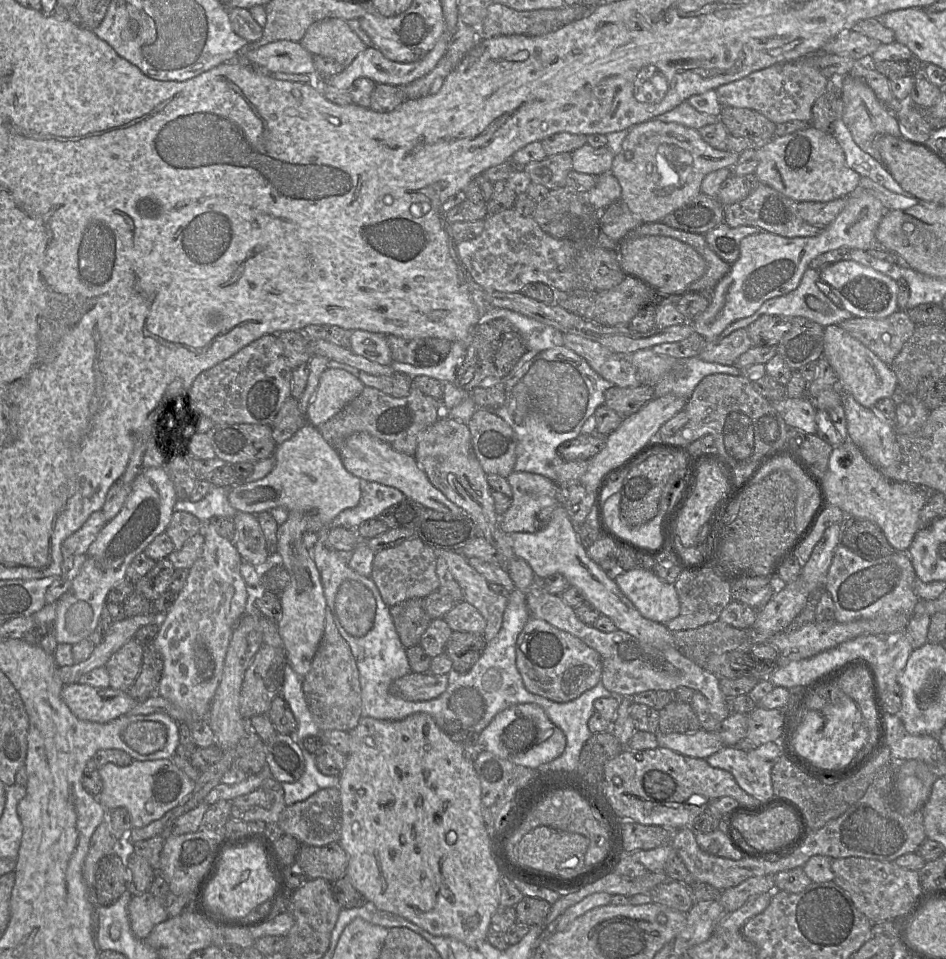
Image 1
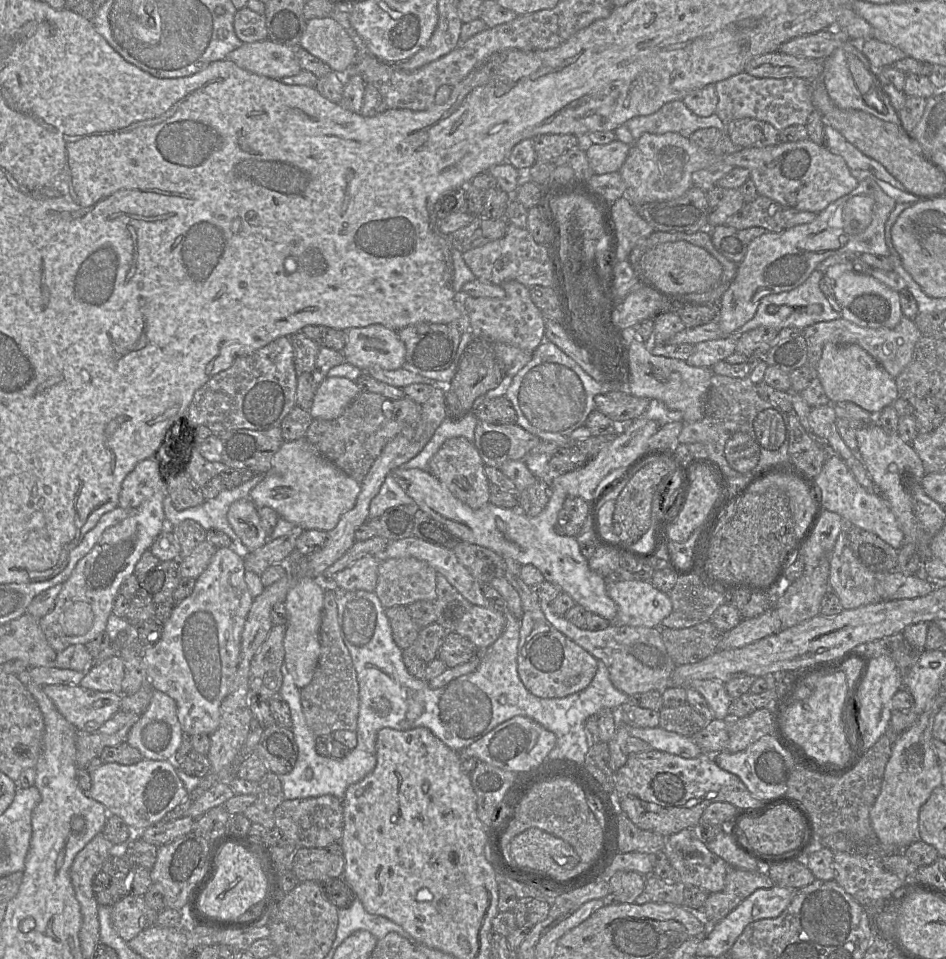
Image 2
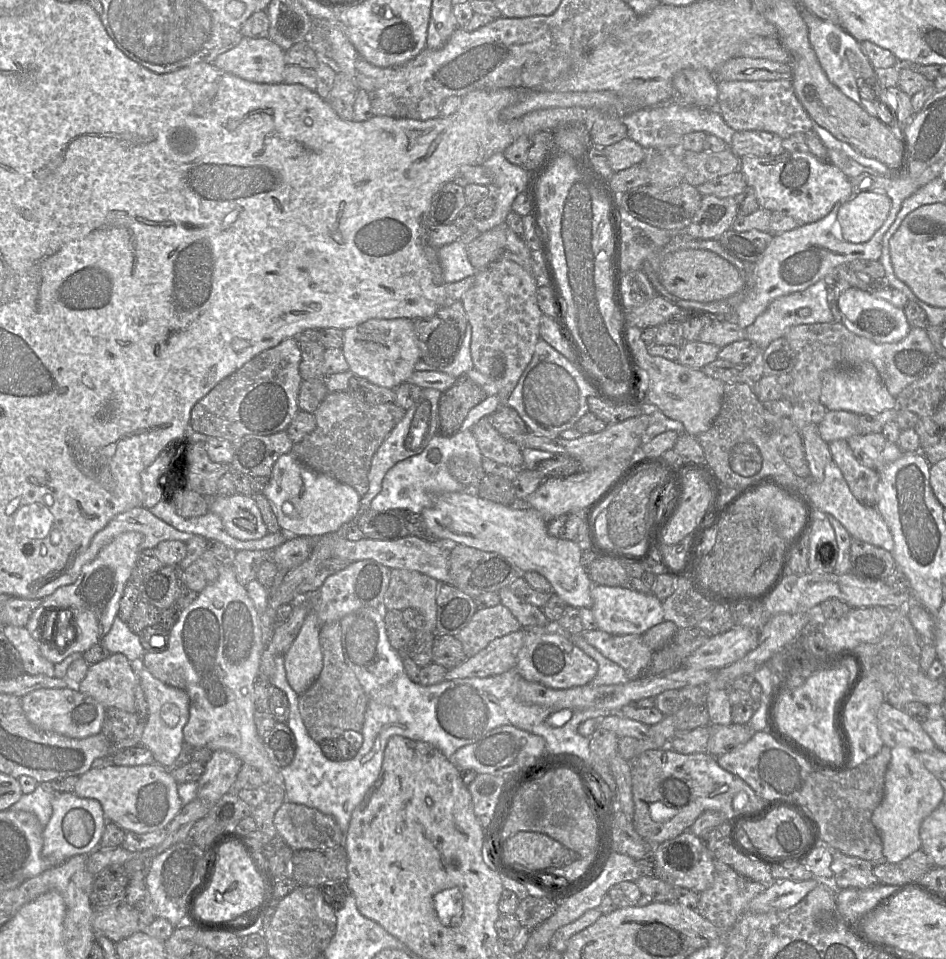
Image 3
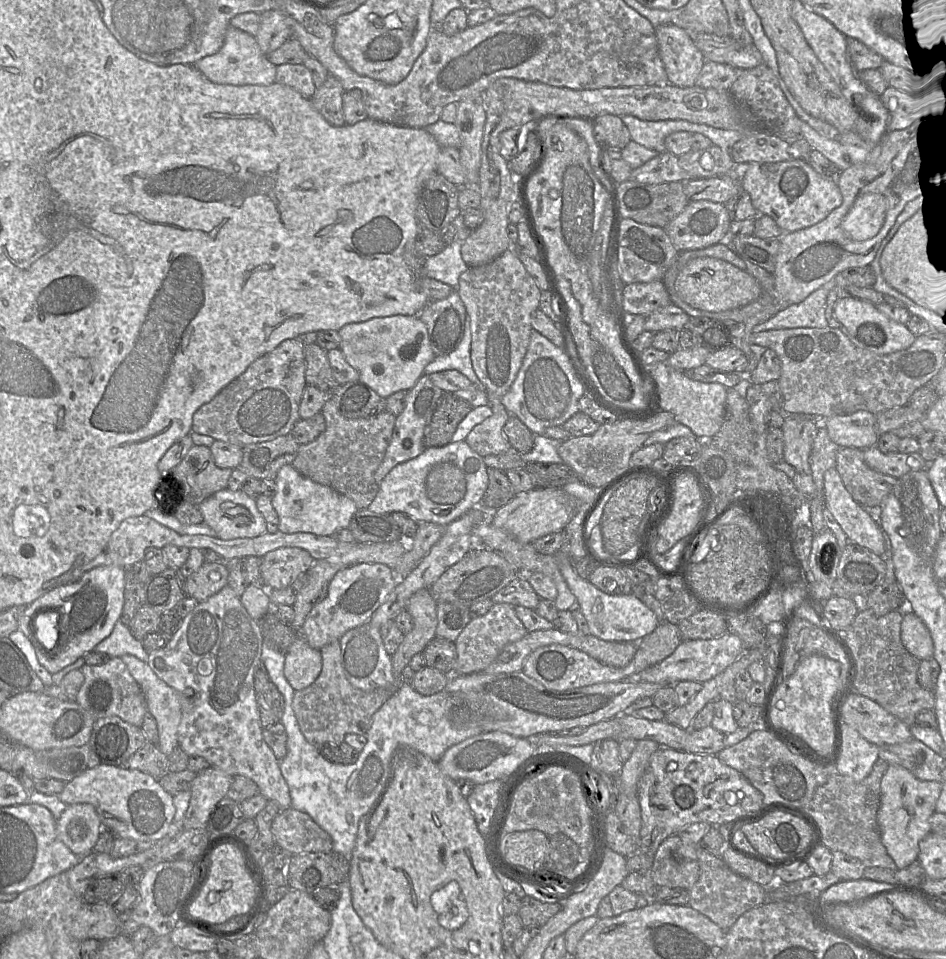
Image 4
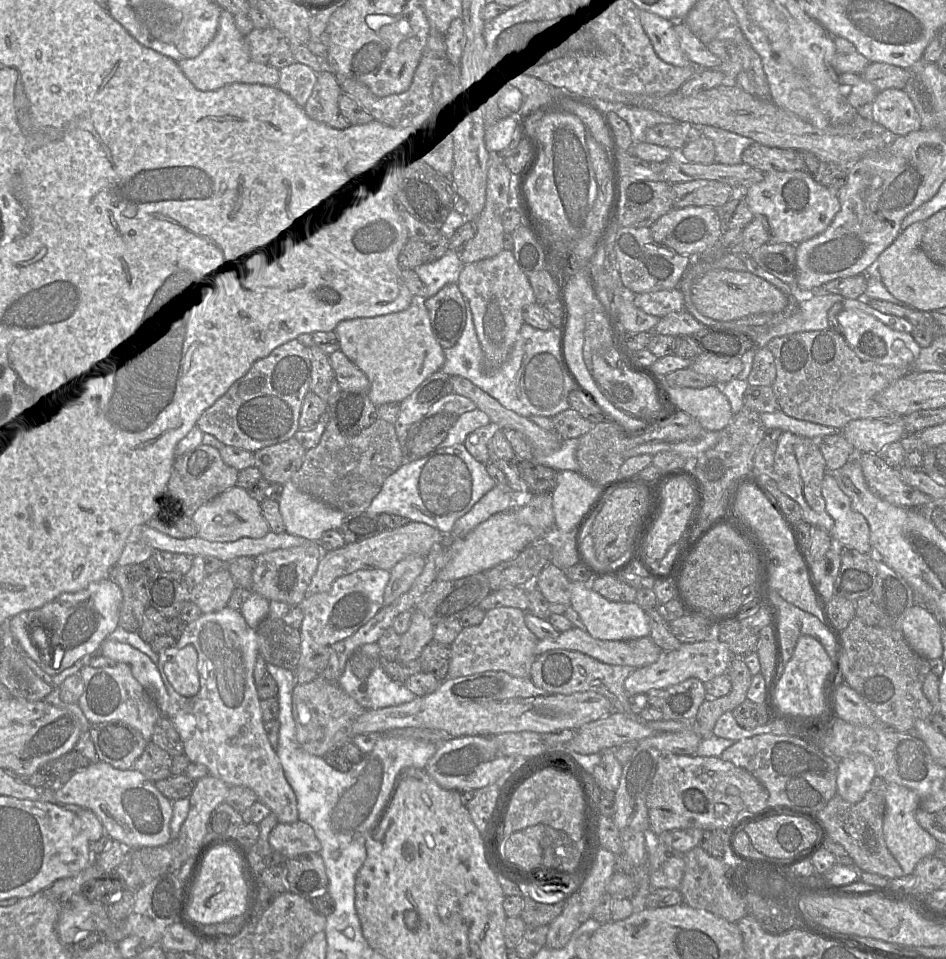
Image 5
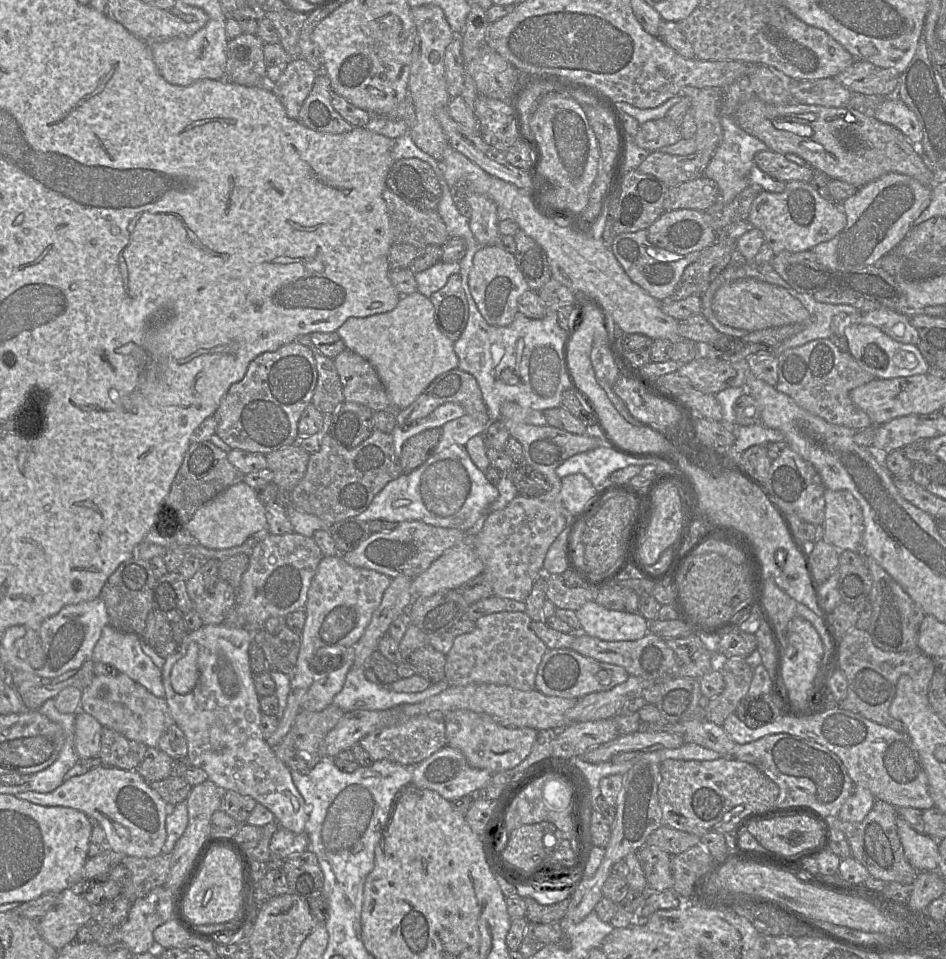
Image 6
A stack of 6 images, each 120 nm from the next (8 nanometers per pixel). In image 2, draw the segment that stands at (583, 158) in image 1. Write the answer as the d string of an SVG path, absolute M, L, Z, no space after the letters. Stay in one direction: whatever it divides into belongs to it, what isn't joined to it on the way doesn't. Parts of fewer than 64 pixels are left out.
M614 139L608 144L591 144L586 150L594 174L619 171L624 164L631 145Z

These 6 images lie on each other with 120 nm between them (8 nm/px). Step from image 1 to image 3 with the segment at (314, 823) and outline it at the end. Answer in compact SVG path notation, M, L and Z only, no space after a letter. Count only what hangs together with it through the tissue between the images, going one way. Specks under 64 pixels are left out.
M285 801L275 814L274 826L294 851L344 845L344 834L334 817L303 804Z

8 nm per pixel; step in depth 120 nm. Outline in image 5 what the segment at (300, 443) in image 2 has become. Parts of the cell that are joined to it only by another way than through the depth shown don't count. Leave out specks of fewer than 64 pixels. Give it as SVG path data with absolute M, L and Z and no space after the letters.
M292 480L283 484L279 510L289 534L319 541L323 532L338 529L345 513L300 491Z

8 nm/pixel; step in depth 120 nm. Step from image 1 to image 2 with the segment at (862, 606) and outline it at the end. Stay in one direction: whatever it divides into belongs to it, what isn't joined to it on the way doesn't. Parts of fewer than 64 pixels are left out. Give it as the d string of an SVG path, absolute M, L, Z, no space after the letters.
M842 531L830 555L830 590L838 596L843 609L851 610L882 601L876 583L876 573L858 561Z

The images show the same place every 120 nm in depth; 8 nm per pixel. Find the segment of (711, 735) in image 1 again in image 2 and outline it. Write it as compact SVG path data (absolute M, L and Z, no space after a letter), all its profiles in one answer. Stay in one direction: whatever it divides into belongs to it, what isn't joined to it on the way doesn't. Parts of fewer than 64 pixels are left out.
M660 726L653 728L628 727L630 736L647 742L652 749L667 752L685 759L696 758L702 754L691 737L667 731Z

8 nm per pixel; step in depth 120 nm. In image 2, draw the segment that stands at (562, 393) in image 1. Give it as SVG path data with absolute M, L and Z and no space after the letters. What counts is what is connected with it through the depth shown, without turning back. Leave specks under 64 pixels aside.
M544 340L540 343L533 352L530 362L513 377L505 394L505 397L510 401L516 412L516 424L541 440L541 443L530 450L523 460L527 468L537 479L549 480L549 477L553 475L549 468L552 454L561 446L567 446L570 443L571 433L585 425L589 414L596 409L594 397L614 390L616 390L614 386L594 380L572 358L552 342Z

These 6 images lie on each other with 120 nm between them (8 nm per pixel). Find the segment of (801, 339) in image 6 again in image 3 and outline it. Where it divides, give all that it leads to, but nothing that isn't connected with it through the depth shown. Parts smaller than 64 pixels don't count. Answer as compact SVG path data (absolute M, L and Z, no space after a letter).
M821 279L803 291L775 299L753 324L745 328L746 338L765 350L772 341L784 337L795 326L834 322L827 301L827 286L826 281Z

